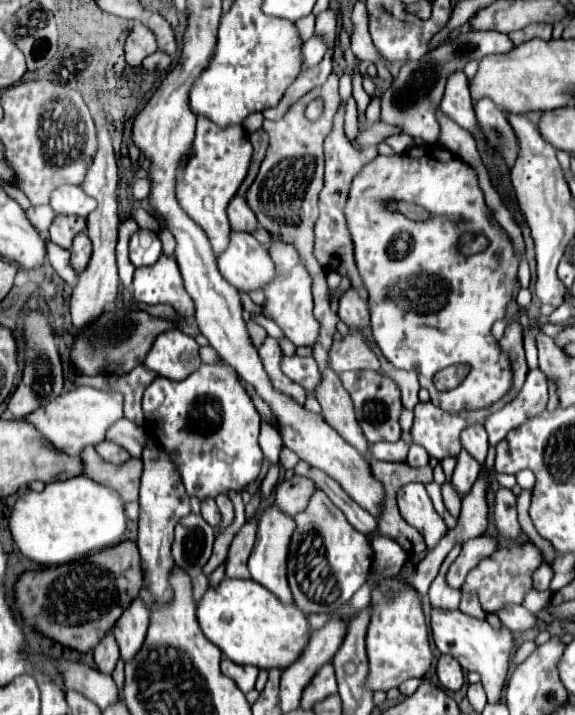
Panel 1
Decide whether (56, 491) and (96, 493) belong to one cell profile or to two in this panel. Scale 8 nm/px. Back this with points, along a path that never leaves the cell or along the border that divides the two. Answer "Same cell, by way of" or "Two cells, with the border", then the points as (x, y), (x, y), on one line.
Same cell, by way of (76, 492)

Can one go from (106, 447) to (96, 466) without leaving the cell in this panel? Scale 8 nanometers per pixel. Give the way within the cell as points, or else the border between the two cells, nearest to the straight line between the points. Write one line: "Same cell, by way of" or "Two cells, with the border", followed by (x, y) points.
Two cells, with the border (95, 447), (95, 450), (98, 450), (98, 453), (104, 459), (107, 459), (109, 462), (112, 463), (125, 463), (128, 460), (128, 457), (130, 457)

